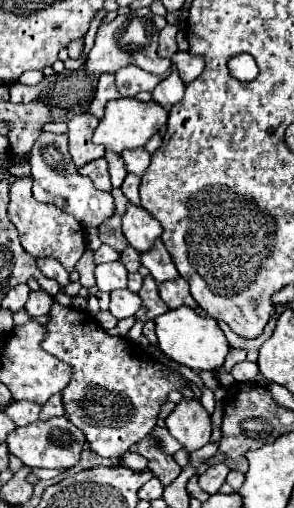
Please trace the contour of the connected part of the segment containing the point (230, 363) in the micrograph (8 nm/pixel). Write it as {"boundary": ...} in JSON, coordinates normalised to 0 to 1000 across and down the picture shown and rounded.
{"boundary":[[[786,685],[782,695],[776,695],[762,719],[755,722],[755,730],[782,734],[796,719],[827,711],[874,713],[878,699],[881,699],[878,689],[837,691]]]}

